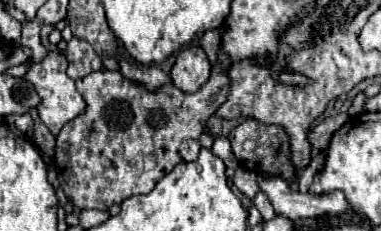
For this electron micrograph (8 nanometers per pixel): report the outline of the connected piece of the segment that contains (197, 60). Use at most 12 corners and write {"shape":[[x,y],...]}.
{"shape":[[202,47],[180,51],[170,71],[178,89],[194,93],[210,79]]}

